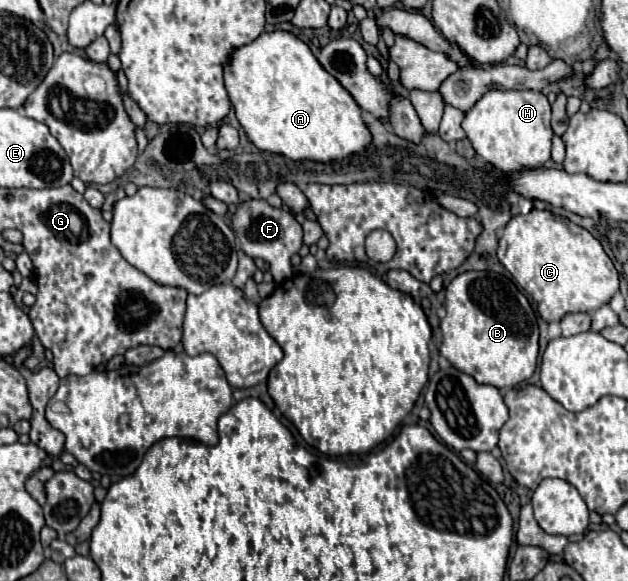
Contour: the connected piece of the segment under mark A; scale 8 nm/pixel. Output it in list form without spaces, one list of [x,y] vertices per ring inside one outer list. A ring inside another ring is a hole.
[[[264,32],[254,44],[234,50],[224,84],[240,126],[252,144],[264,152],[332,164],[360,154],[372,144],[362,108],[320,66],[310,48],[290,32]]]

